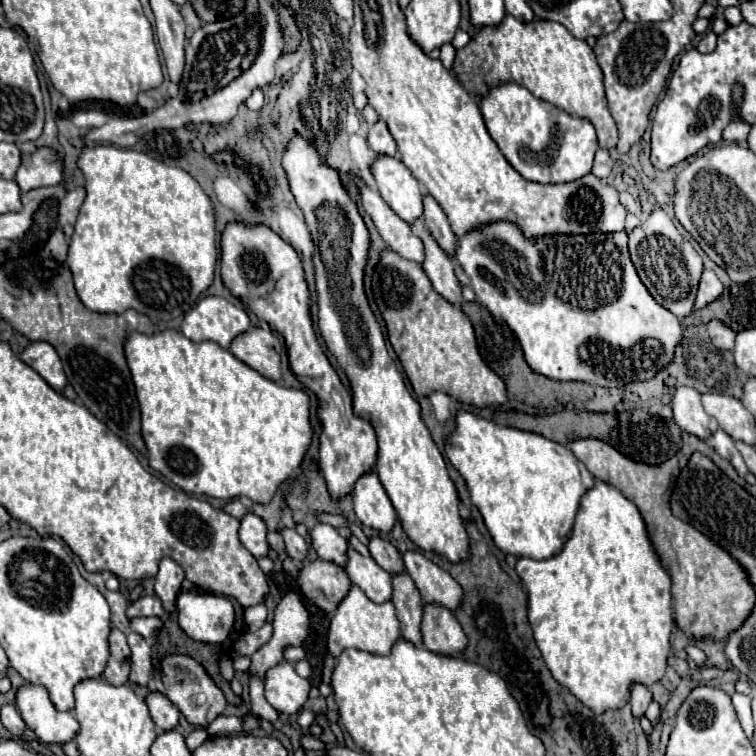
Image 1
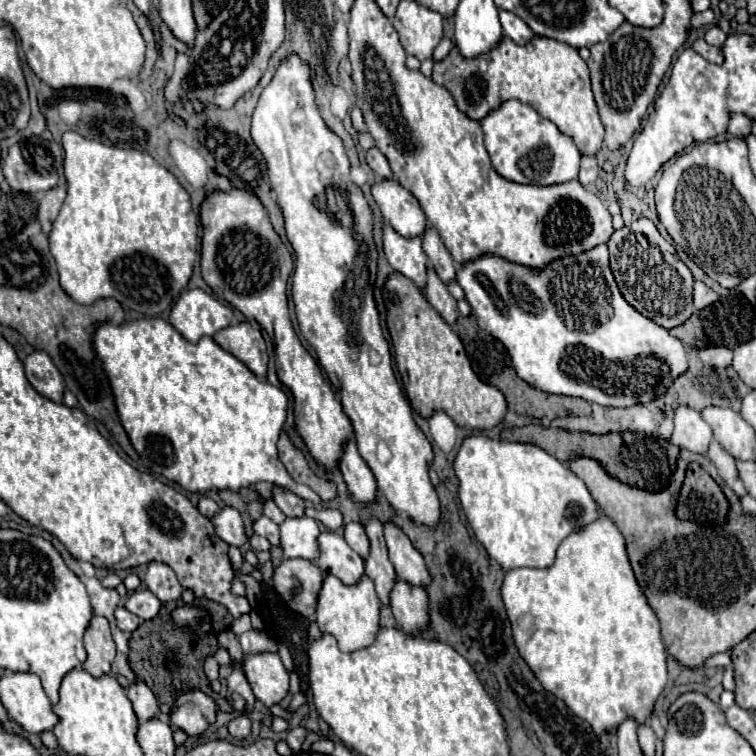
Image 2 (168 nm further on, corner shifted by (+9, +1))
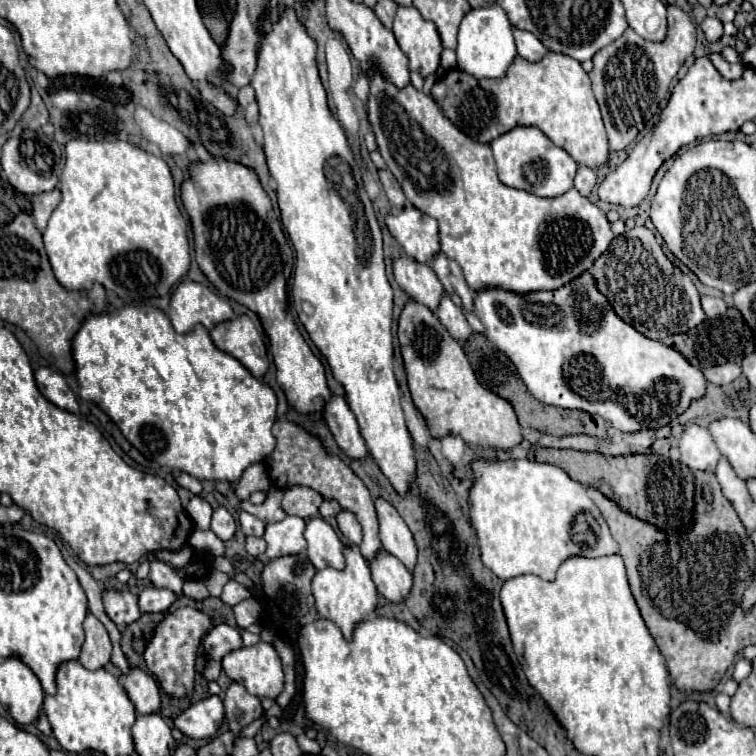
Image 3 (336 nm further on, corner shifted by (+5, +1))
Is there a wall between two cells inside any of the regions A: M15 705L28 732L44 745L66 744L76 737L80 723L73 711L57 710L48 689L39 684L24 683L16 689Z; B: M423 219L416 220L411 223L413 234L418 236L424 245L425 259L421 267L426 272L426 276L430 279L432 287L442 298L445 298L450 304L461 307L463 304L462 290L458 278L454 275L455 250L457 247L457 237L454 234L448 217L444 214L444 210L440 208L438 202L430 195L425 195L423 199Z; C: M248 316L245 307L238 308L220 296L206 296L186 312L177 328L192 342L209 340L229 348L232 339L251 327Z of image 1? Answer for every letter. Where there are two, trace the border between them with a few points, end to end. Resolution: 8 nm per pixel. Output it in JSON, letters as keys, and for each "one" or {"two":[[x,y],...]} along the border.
{"A":"one","B":{"two":[[423,219],[424,226],[433,239],[454,259]]},"C":"one"}

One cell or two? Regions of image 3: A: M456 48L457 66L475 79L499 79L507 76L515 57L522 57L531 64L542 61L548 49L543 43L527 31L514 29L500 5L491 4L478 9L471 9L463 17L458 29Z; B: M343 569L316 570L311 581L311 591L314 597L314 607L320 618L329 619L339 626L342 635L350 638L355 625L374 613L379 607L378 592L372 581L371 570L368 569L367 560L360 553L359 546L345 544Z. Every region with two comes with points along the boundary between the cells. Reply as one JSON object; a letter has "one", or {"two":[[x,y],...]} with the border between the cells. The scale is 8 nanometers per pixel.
{"A":{"two":[[513,28],[512,35],[518,56]]},"B":"one"}

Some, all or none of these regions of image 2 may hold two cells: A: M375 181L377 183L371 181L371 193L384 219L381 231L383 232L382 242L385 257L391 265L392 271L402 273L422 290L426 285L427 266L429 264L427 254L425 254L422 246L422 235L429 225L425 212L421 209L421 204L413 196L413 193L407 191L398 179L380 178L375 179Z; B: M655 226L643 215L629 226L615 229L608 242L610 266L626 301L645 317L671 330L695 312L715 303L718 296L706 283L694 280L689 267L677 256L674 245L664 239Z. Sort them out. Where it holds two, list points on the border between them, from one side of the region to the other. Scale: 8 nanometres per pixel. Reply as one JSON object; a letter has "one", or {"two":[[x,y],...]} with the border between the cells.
{"A":{"two":[[383,220],[404,236],[421,236]]},"B":{"two":[[694,280],[691,294],[693,307],[696,311]]}}

